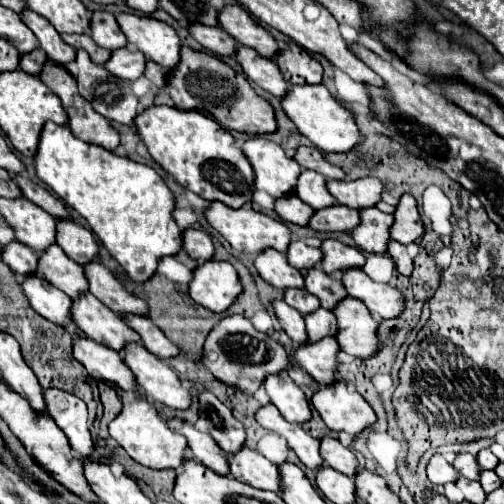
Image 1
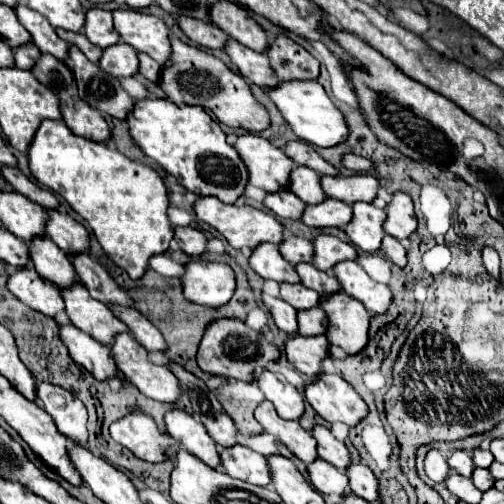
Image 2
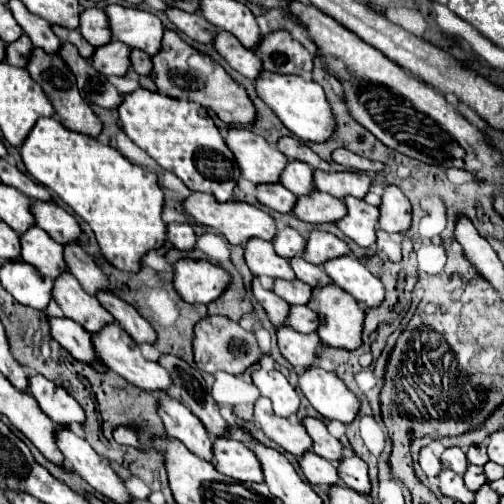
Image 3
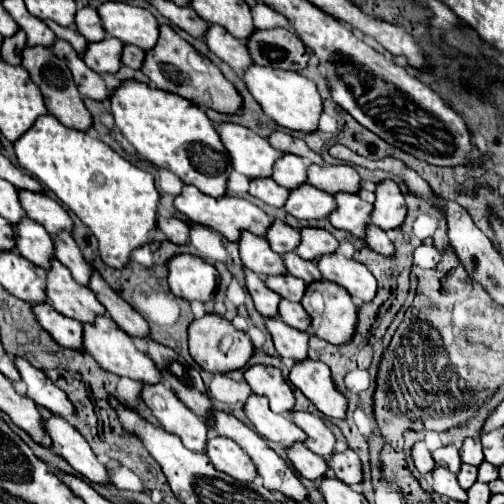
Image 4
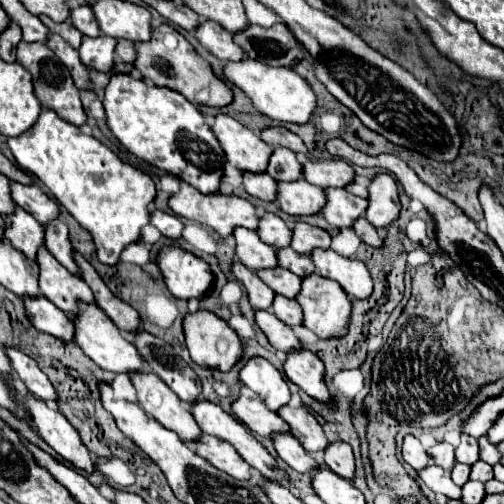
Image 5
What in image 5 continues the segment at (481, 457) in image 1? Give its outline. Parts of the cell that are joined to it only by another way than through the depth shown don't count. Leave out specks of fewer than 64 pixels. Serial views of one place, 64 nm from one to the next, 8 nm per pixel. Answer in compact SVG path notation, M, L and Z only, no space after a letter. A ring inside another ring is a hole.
M462 436L460 446L456 448L456 460L464 464L474 464L480 460L478 456L478 440L472 440L472 436Z

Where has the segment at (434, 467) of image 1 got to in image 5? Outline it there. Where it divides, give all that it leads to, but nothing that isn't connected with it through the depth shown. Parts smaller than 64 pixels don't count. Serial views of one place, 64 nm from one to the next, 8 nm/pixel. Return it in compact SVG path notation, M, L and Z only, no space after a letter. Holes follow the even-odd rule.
M410 434L404 438L402 454L404 454L404 460L406 460L414 470L422 470L422 468L428 466L430 456L426 454L424 446L420 444L420 440L414 438L414 436L410 436Z

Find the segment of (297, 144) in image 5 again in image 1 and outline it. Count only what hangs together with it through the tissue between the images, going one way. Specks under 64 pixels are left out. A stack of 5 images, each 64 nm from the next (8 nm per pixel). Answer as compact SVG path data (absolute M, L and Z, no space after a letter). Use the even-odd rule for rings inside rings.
M300 146L298 152L296 152L296 156L294 156L294 160L296 160L302 168L320 172L320 174L326 176L328 180L344 180L344 178L346 178L344 170L338 168L338 166L334 166L334 164L330 164L330 162L322 156L322 152L320 152L318 148Z

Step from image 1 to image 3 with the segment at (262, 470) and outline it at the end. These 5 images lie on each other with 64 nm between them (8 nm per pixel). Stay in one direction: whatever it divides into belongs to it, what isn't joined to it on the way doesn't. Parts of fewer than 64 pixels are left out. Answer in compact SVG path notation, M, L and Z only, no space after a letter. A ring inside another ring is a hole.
M216 438L214 442L214 466L232 476L238 482L262 482L262 466L256 454L242 442L232 438Z

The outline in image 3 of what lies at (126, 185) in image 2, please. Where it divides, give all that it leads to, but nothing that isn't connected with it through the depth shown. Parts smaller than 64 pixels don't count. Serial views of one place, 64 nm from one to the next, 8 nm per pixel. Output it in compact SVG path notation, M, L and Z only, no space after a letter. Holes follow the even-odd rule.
M40 118L36 126L32 128L30 136L20 148L22 160L32 174L32 178L56 192L88 226L94 230L96 240L100 244L102 254L106 260L116 266L118 270L126 272L138 272L142 258L150 250L158 250L166 242L166 222L162 220L162 208L164 208L164 192L158 184L158 176L150 170L144 170L142 166L132 164L126 160L118 150L100 144L96 138L72 132L64 128L56 118Z

